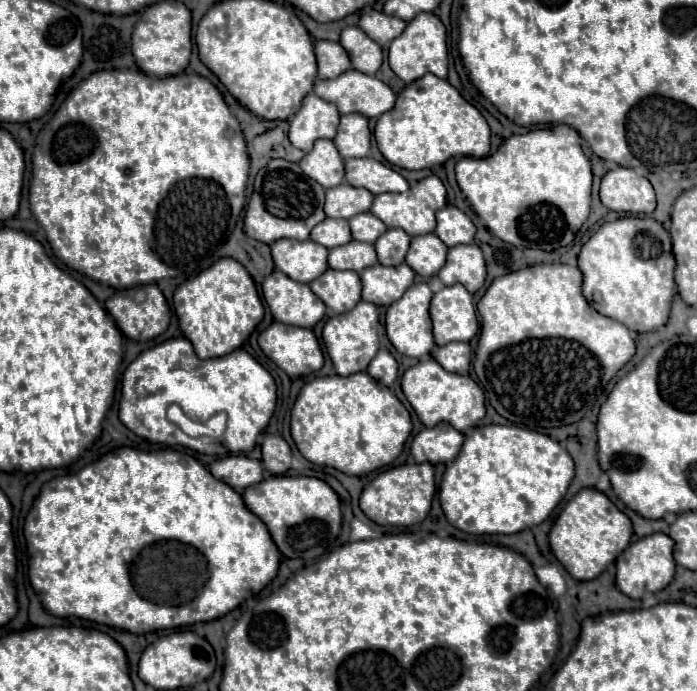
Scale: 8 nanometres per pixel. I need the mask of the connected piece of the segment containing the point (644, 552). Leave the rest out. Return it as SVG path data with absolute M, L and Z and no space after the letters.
M662 532L640 538L634 544L630 544L616 560L616 586L620 588L620 592L626 594L628 598L638 600L646 592L658 592L666 588L674 578L674 568L676 568L672 558L672 548L674 540L670 540L670 536Z

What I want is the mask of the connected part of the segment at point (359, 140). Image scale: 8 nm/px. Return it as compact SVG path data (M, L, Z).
M346 114L340 118L338 134L334 138L342 158L364 158L370 150L370 128L362 114Z

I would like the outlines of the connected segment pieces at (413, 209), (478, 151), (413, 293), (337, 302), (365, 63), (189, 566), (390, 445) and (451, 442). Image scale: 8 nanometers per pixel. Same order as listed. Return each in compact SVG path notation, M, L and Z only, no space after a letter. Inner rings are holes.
M428 176L404 194L376 194L370 212L380 218L388 228L402 228L408 236L430 234L436 228L436 210L446 206L446 188L438 176Z
M426 74L398 94L396 106L378 118L374 138L382 156L390 164L406 170L432 168L452 156L484 158L490 154L490 128L484 116L448 80L434 74Z
M416 282L412 284L400 300L388 306L386 312L386 336L392 342L392 346L410 358L420 358L428 354L434 348L434 336L432 336L432 324L430 324L430 300L432 300L432 290L428 288L426 282Z
M328 268L320 278L310 282L312 292L336 314L350 312L360 300L362 282L356 272L340 272Z
M346 26L340 32L340 44L348 52L352 68L362 74L376 74L382 64L382 48L374 44L358 26Z
M118 448L114 452L104 454L100 460L88 464L78 474L52 478L50 482L42 486L38 500L34 502L32 510L26 514L24 538L26 538L28 556L30 556L28 578L48 614L60 616L60 618L76 616L76 618L92 620L112 628L120 628L132 634L173 630L196 624L196 622L208 622L208 620L220 618L228 614L230 610L234 610L246 596L258 594L276 576L278 564L280 564L280 552L278 548L274 548L274 542L270 540L270 534L266 532L266 526L262 524L262 520L258 520L258 516L254 516L242 504L242 496L234 492L228 484L222 484L222 480L216 480L214 476L210 476L210 472L196 458L172 448L164 448L156 452Z
M358 372L352 376L324 376L304 384L294 402L290 420L292 440L308 462L318 466L330 466L350 476L362 476L392 464L400 456L410 432L412 422L408 410L384 384L370 380L370 374L366 372Z
M442 422L434 428L424 428L422 432L418 432L410 444L410 454L416 462L446 464L458 456L462 442L464 436L450 424Z

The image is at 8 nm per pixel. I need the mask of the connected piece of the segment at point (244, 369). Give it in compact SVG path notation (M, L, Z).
M186 338L166 340L150 350L144 350L122 374L122 398L118 418L136 436L166 446L186 446L194 452L214 452L214 442L204 438L190 438L178 426L166 420L170 404L178 404L188 418L208 420L218 412L228 416L228 426L218 442L230 452L250 452L256 446L260 432L276 408L274 378L244 350L234 350L220 358L202 360L194 354Z

